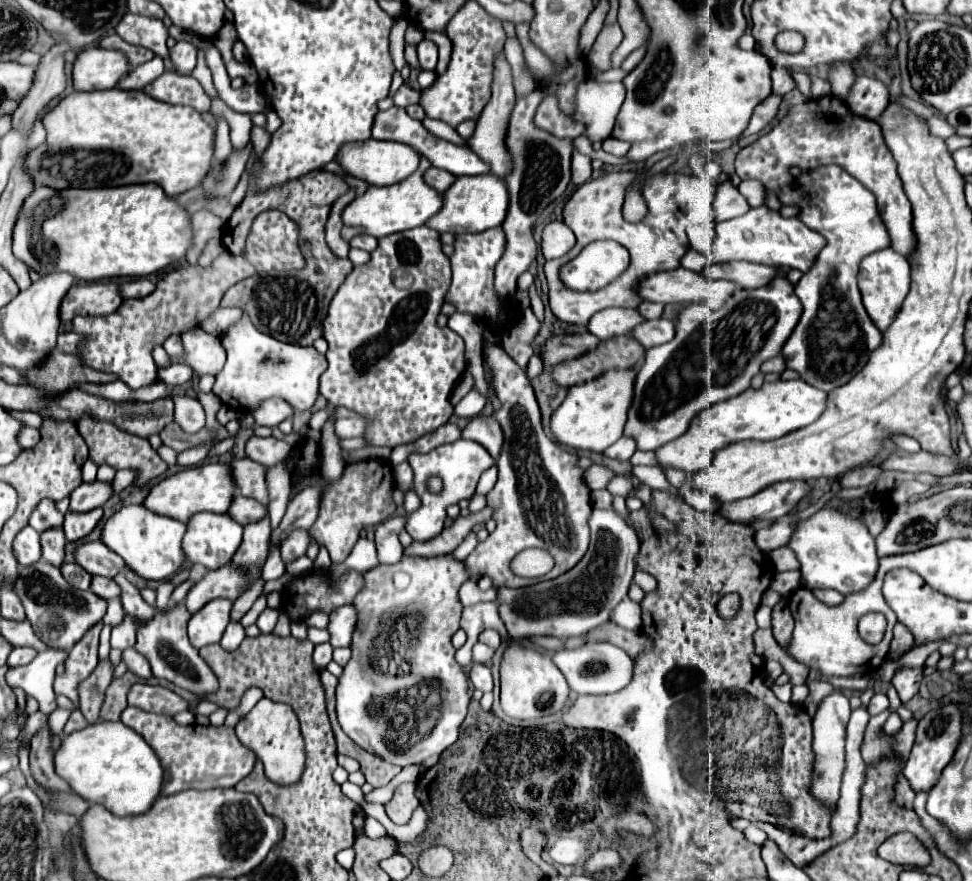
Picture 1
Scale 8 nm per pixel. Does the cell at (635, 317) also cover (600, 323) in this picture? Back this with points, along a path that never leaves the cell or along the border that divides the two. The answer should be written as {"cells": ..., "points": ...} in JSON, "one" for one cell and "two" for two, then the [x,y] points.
{"cells":"one","points":[[620,315]]}

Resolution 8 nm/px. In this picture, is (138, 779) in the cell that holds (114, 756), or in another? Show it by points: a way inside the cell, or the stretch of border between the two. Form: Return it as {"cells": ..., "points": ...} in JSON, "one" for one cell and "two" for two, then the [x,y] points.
{"cells":"one","points":[[130,764]]}

